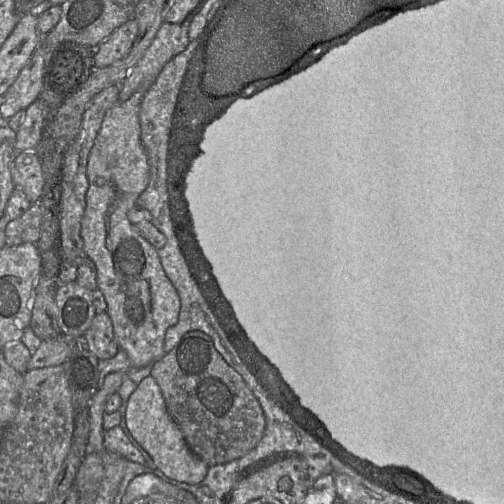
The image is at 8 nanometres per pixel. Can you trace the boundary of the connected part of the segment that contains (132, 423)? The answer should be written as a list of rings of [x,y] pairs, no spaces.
[[[151,375],[137,384],[130,396],[125,422],[132,436],[151,455],[155,468],[165,476],[187,484],[197,484],[205,478],[209,466],[190,450],[180,428],[169,415],[158,383]]]

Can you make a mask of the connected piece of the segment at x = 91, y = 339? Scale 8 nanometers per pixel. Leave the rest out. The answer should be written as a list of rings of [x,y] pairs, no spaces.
[[[97,312],[84,334],[85,347],[100,361],[113,358],[119,351],[113,324],[105,312]]]

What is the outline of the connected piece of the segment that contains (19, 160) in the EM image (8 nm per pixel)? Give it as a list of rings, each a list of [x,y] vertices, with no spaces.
[[[36,151],[17,152],[12,164],[15,188],[21,189],[31,201],[40,201],[44,187],[42,164]]]

